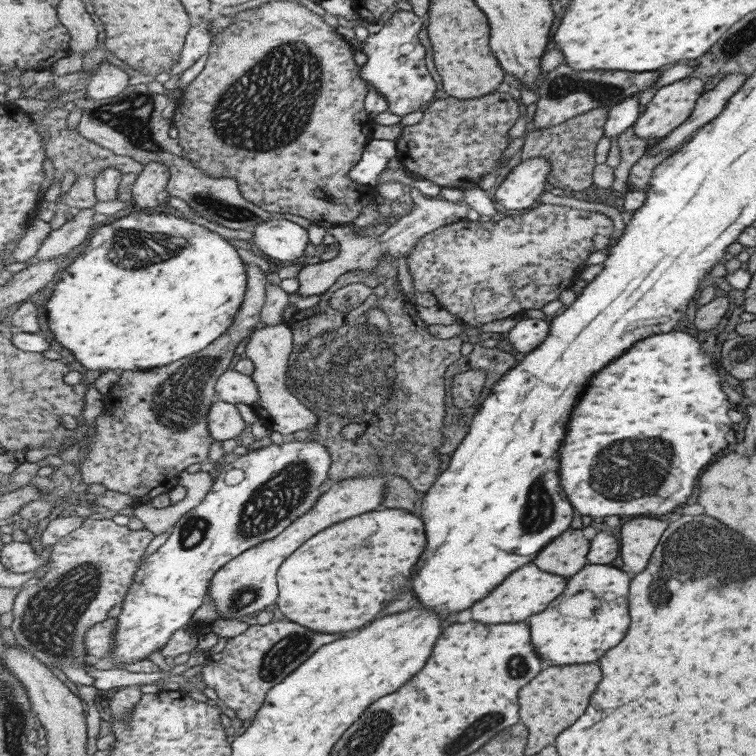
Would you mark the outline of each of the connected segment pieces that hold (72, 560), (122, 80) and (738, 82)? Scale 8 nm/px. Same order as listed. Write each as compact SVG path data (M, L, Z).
M86 516L82 528L57 542L49 555L52 564L48 566L44 578L31 587L24 587L17 595L14 606L15 620L11 628L18 643L48 666L60 668L71 682L92 686L96 677L90 675L92 668L86 662L86 657L90 655L87 651L87 634L93 626L110 618L110 610L125 603L141 569L140 562L146 557L146 552L156 537L154 531L148 528L132 530L128 525L116 524L112 519L97 520L95 516Z
M106 62L92 78L86 96L95 100L116 98L130 88L130 74L120 66Z
M729 74L718 86L707 92L704 91L702 96L698 98L692 115L686 119L686 122L672 130L668 135L660 138L659 143L655 144L651 150L646 149L645 153L655 155L683 144L696 130L720 115L728 101L736 94L736 91L746 83L747 77L743 74Z

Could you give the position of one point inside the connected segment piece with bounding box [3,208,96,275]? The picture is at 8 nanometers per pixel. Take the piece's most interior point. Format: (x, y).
(77, 231)

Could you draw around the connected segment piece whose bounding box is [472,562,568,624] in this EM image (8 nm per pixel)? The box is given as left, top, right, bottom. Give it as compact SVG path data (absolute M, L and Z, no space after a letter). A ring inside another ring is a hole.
M534 562L530 566L524 566L518 570L518 574L512 574L512 578L506 580L506 586L498 586L486 602L478 602L474 606L474 620L486 622L486 624L504 624L504 622L524 622L526 618L544 612L558 596L562 596L568 588L568 578L544 572Z

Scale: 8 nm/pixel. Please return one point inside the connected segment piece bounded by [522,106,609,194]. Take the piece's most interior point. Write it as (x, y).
(571, 147)

